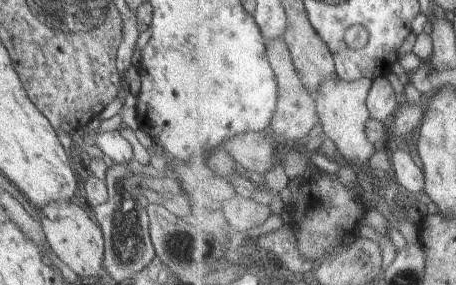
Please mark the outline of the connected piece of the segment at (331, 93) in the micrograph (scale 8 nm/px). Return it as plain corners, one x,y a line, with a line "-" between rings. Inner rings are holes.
371,78
351,81
330,79
323,82
320,90
317,91
325,133
338,143
341,149
338,153
339,156
346,157
353,165
356,165
356,163
369,163
381,147
376,143
371,143
369,137
367,137
367,123
372,118
368,99
374,89
374,81

